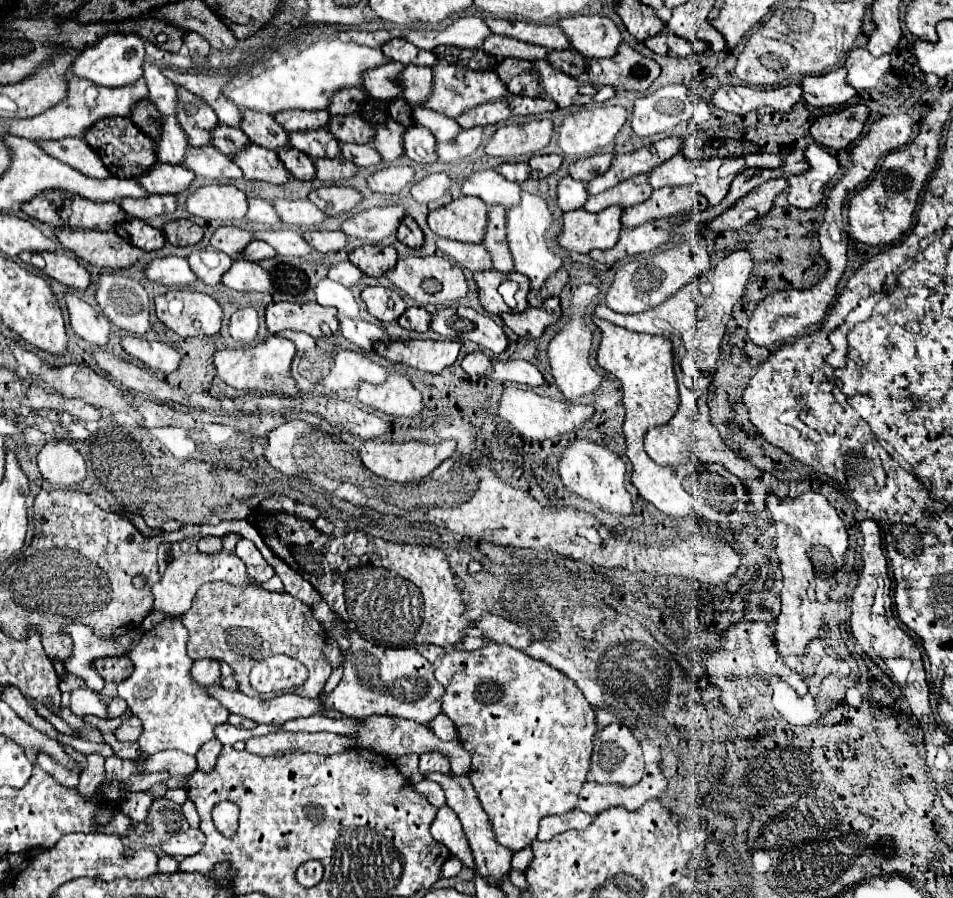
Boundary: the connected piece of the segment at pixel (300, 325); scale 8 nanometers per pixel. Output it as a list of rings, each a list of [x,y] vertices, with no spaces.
[[[275,302],[267,306],[267,330],[271,334],[279,334],[283,330],[305,332],[313,338],[331,336],[339,330],[337,310],[325,308],[317,302],[311,304],[291,304],[291,302]]]

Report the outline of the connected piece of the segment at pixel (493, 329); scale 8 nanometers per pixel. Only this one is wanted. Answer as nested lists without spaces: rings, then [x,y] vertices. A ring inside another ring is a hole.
[[[459,308],[459,316],[473,322],[475,328],[469,330],[469,332],[455,332],[455,336],[459,340],[471,340],[471,342],[477,342],[479,346],[491,350],[495,356],[503,354],[509,346],[509,340],[503,332],[501,326],[497,326],[489,316],[483,316],[475,310],[469,310],[469,308]]]

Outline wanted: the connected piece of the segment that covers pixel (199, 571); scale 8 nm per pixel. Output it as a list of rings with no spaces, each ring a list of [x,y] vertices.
[[[195,552],[195,554],[183,554],[179,558],[175,558],[167,566],[161,582],[153,585],[151,590],[153,596],[155,596],[153,612],[163,612],[167,616],[183,616],[191,608],[194,596],[197,590],[201,588],[201,584],[207,584],[207,582],[213,582],[213,580],[223,580],[223,582],[229,582],[233,586],[257,586],[257,588],[281,592],[281,580],[279,580],[279,576],[273,576],[267,582],[249,580],[243,560],[239,560],[239,556],[235,556],[235,554],[219,552],[215,556],[209,556],[209,554]]]

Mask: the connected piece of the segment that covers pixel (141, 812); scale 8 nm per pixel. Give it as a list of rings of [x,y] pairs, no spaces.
[[[127,792],[121,800],[120,810],[125,812],[133,822],[143,822],[147,817],[147,810],[153,802],[153,796],[147,792]]]

